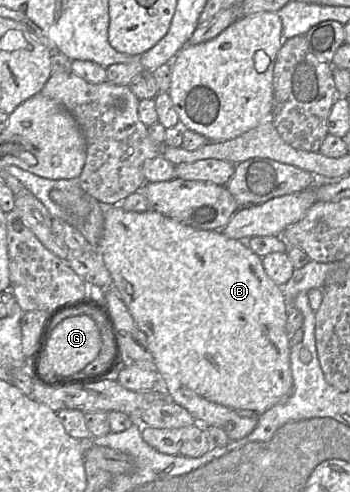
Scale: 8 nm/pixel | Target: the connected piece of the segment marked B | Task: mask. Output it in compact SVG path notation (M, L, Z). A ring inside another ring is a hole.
M114 205L106 208L102 237L96 249L110 272L114 289L127 306L138 328L146 335L148 348L160 377L160 386L172 401L191 413L196 423L218 427L227 434L230 441L239 440L255 429L263 413L290 395L293 378L290 342L286 330L287 312L282 288L269 278L263 268L261 257L255 254L246 242L228 238L220 230L193 228L153 209L131 212L125 211L120 205Z

